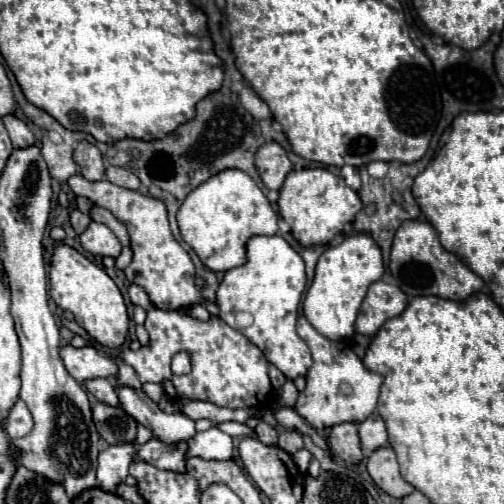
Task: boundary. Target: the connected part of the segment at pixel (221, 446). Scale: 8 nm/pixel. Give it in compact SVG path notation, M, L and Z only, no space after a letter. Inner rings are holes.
M211 427L207 431L199 431L195 437L187 441L185 459L201 457L201 459L231 459L233 457L233 441L227 433Z

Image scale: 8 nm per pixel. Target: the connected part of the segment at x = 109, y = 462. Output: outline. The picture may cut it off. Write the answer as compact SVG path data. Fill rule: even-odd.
M139 425L137 437L131 443L121 443L121 445L109 445L99 453L99 473L97 473L97 487L115 493L117 485L125 481L127 469L131 461L135 459L139 445L147 443L151 439L151 431L143 425Z

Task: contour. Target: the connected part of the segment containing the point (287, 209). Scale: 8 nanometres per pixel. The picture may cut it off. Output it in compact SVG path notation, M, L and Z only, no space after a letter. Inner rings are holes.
M317 167L317 169L301 169L291 171L285 177L283 187L279 189L277 201L281 217L289 223L291 235L305 247L317 243L329 243L335 235L339 235L345 223L351 223L353 217L361 209L361 199L353 189L345 185L345 181L331 171Z

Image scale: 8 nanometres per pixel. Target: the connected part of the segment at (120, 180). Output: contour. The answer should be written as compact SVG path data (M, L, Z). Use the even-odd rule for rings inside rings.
M109 165L105 171L105 179L119 185L119 187L127 187L127 189L139 189L139 185L141 185L139 177L133 171L123 169L123 167L111 167Z

